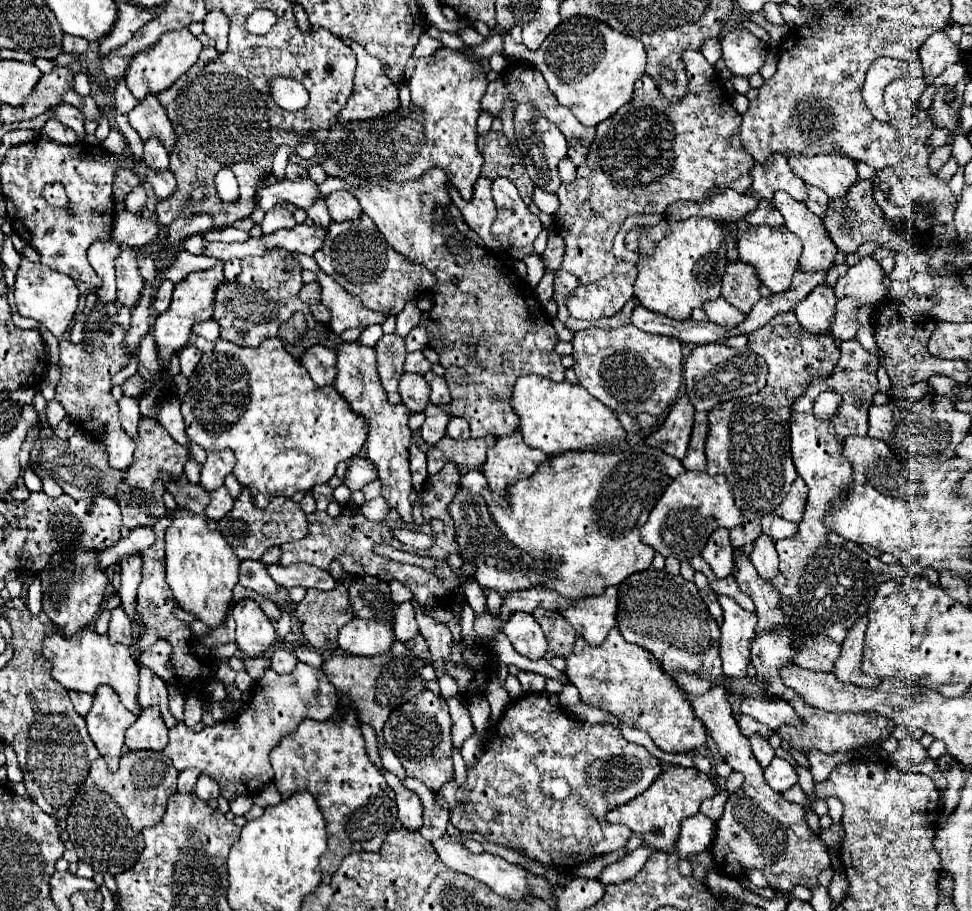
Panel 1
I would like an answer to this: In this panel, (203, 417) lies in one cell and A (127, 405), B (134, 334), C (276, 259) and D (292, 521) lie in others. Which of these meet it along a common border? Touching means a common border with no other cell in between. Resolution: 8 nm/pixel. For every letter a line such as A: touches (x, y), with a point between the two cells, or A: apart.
A: apart
B: apart
C: touches (246, 346)
D: touches (269, 499)

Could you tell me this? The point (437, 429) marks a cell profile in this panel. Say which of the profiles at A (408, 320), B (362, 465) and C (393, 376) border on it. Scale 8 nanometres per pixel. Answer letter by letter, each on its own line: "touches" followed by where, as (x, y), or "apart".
A: apart
B: apart
C: apart

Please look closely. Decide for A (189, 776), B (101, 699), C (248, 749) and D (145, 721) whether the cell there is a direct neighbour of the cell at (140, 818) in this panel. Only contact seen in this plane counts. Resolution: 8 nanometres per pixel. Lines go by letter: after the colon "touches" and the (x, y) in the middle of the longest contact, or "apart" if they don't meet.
A: touches (177, 781)
B: touches (107, 767)
C: touches (170, 761)
D: touches (149, 749)

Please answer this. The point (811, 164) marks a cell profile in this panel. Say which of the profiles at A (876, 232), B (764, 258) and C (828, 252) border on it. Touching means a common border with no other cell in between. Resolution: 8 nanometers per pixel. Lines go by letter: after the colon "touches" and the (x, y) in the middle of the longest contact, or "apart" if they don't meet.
A: touches (846, 194)
B: apart
C: apart

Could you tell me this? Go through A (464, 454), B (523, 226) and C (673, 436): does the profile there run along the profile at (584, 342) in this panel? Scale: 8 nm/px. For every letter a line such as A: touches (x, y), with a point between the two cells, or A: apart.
A: apart
B: apart
C: touches (675, 401)

